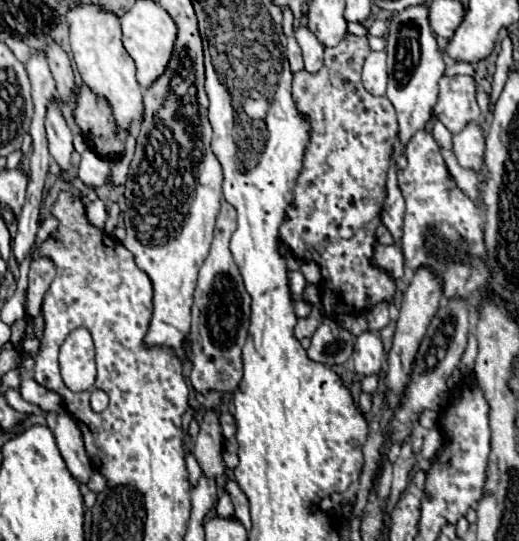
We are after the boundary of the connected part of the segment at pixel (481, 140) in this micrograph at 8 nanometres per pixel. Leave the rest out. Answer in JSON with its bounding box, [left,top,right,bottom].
[453,123,485,171]

